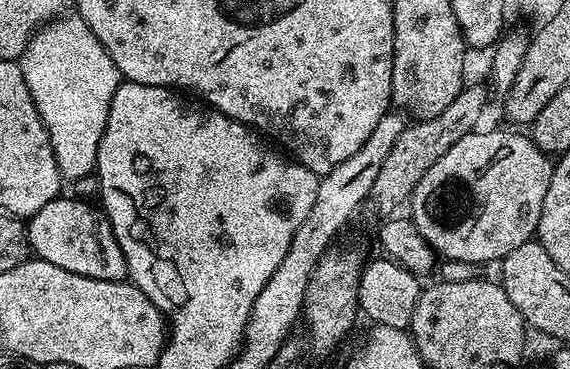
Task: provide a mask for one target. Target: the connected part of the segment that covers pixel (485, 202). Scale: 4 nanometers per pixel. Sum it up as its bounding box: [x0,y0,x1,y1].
[407,129,554,263]

